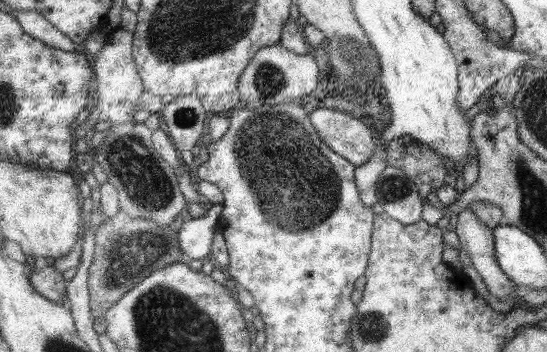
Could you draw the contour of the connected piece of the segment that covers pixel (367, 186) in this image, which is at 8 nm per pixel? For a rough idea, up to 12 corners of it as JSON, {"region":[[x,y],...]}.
{"region":[[378,148],[354,169],[363,206],[377,202],[376,180],[387,164]]}

